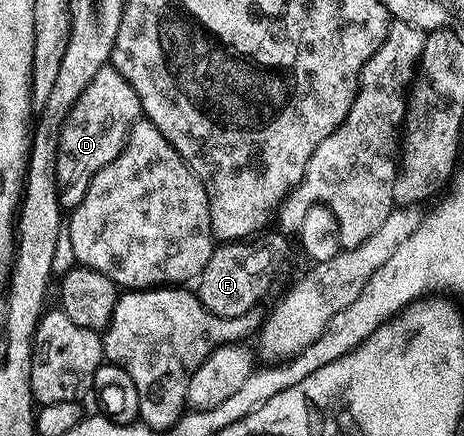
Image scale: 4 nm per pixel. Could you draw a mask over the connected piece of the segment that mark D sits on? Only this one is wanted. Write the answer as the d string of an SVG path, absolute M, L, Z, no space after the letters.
M111 65L99 69L75 101L59 137L57 187L62 208L78 207L85 199L95 173L115 161L117 154L125 147L130 129L142 115L141 102L129 82Z

